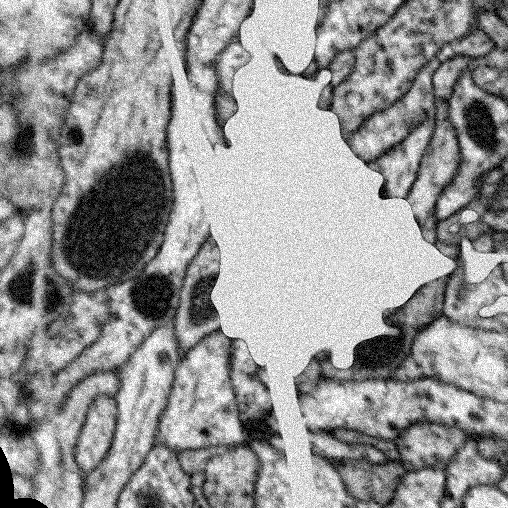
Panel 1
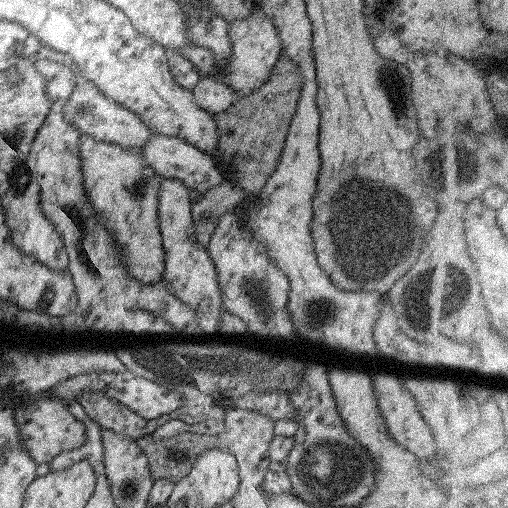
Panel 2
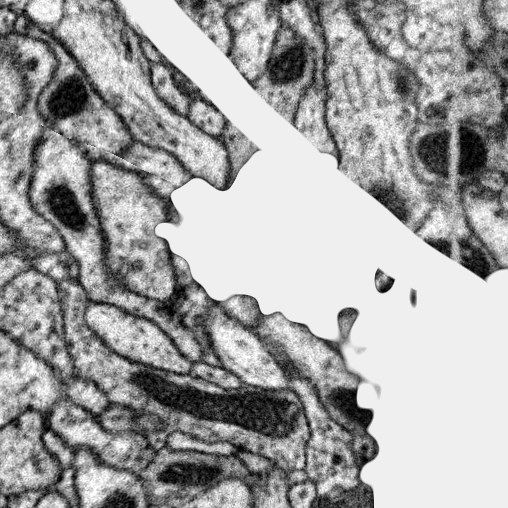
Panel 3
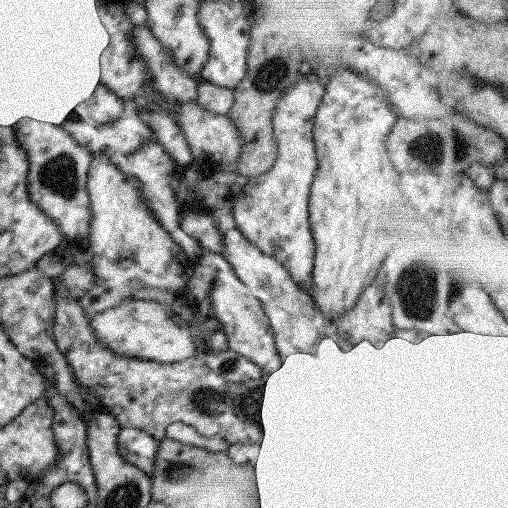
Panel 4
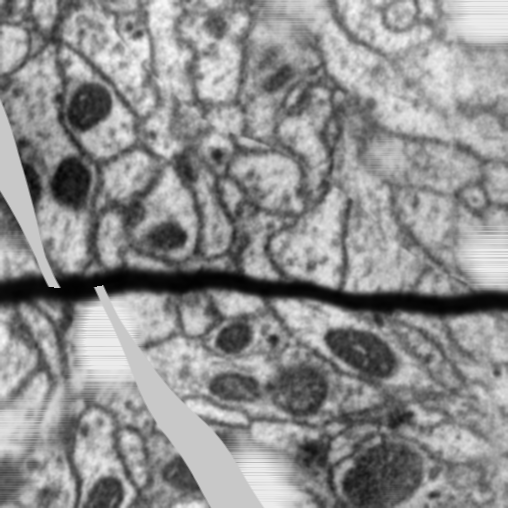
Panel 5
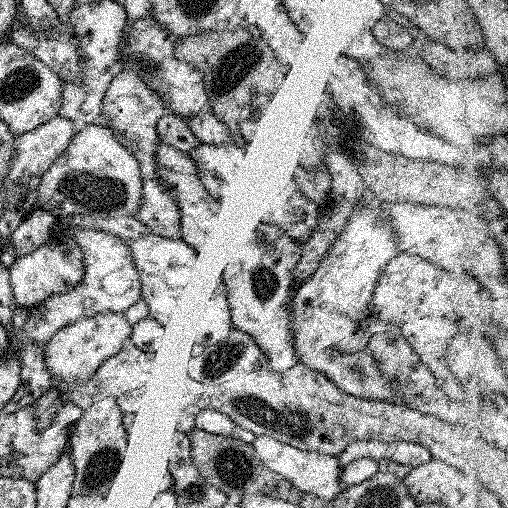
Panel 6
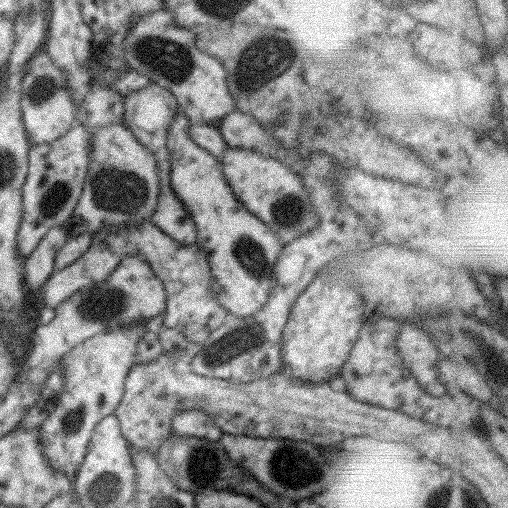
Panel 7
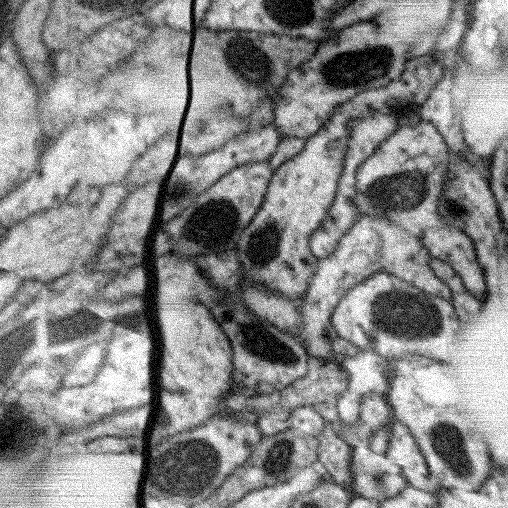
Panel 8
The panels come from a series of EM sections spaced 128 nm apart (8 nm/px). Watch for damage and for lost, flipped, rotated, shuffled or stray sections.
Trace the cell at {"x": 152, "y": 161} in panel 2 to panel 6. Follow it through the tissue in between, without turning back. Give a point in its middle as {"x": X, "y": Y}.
{"x": 37, "y": 149}

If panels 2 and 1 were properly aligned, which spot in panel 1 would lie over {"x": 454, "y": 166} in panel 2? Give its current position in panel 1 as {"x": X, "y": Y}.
{"x": 42, "y": 179}

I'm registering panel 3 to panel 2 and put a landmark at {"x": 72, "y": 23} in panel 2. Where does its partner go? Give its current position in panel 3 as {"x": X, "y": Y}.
{"x": 65, "y": 5}

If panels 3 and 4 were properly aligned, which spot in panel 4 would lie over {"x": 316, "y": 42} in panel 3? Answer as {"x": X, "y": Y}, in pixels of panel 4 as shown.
{"x": 299, "y": 55}

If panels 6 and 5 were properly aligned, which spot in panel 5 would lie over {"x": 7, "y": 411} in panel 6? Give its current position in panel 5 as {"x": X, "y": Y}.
{"x": 42, "y": 415}

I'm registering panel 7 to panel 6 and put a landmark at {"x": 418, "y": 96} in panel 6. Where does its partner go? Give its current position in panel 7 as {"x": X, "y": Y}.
{"x": 412, "y": 76}

